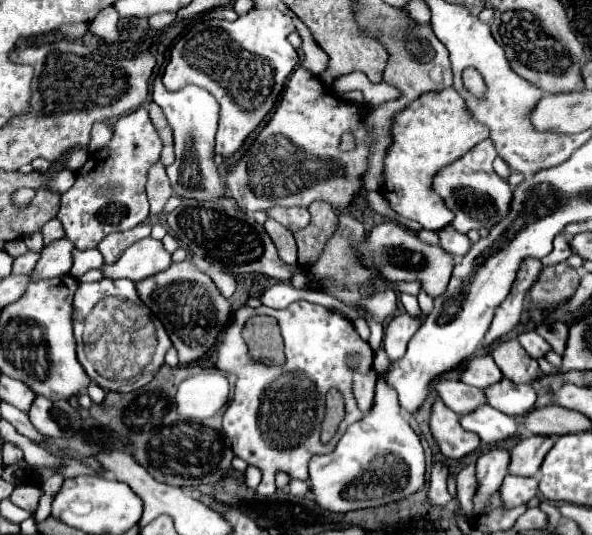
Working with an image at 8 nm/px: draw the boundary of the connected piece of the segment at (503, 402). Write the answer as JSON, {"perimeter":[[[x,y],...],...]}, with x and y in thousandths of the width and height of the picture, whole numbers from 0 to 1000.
{"perimeter":[[[856,708],[819,727],[819,735],[823,735],[823,753],[829,761],[867,779],[890,776],[907,746],[907,735],[897,720],[870,720],[867,712]]]}

